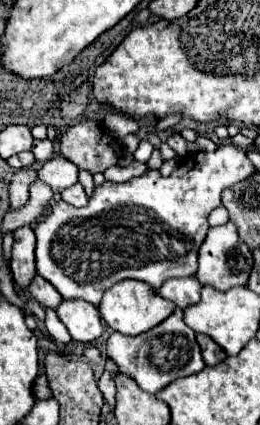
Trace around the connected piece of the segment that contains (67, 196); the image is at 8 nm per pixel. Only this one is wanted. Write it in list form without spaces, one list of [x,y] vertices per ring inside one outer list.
[[[79,181],[75,185],[71,185],[69,189],[65,189],[61,193],[61,197],[63,197],[63,201],[67,201],[67,203],[71,203],[75,207],[85,207],[87,205],[87,193],[85,193],[85,189],[83,189],[83,185]]]

